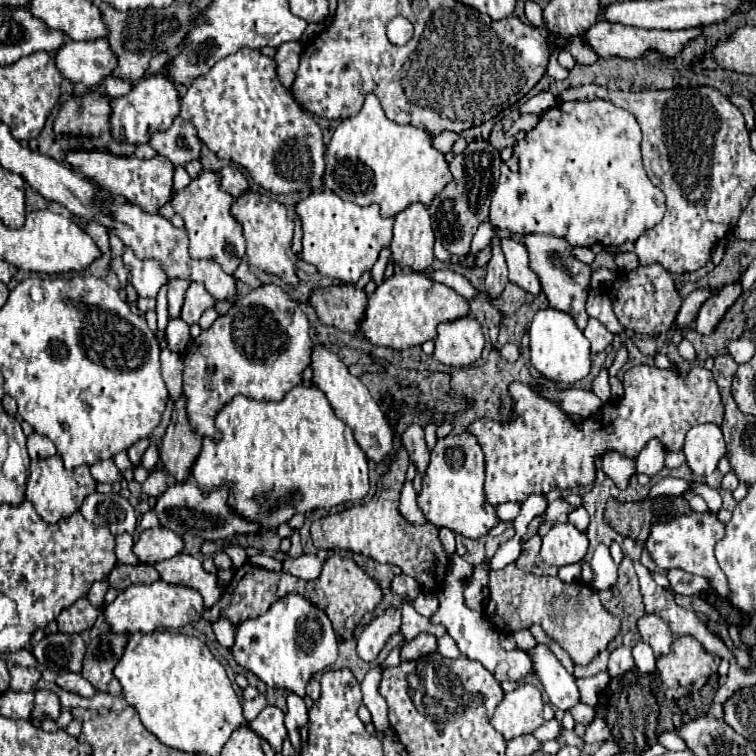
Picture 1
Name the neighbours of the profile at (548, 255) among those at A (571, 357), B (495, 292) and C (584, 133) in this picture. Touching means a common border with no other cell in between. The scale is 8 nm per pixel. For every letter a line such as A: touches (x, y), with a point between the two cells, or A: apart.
A: touches (567, 314)
B: apart
C: touches (552, 236)

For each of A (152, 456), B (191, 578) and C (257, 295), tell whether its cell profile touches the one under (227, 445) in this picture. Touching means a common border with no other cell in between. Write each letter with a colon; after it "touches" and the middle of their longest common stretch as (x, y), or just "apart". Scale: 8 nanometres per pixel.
A: apart
B: apart
C: touches (244, 396)

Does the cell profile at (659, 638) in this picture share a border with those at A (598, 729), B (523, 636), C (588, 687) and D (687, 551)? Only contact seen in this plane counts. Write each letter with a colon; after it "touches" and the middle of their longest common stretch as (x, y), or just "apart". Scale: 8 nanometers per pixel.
A: apart
B: apart
C: apart
D: apart

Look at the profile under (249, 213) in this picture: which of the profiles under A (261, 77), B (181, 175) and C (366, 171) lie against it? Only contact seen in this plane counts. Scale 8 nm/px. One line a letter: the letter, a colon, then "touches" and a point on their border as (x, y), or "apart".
A: touches (267, 193)
B: apart
C: apart

